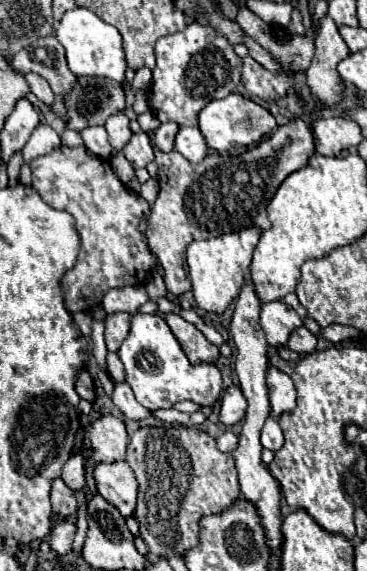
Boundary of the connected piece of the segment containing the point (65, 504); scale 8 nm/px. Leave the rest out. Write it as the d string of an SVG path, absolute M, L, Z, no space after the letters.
M55 479L53 487L51 487L51 505L53 505L53 513L57 513L59 517L69 517L77 511L77 499L73 495L73 491L65 485L63 479Z

